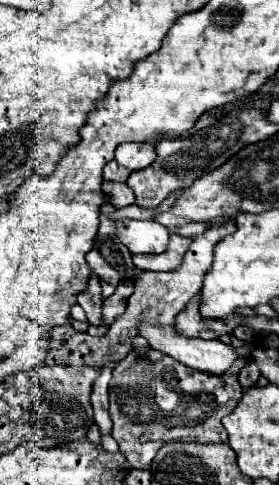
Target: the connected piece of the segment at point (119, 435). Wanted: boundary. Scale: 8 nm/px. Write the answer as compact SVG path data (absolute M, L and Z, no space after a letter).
M237 348L236 351L240 360L234 362L230 372L226 372L224 376L212 376L206 372L198 372L194 368L180 364L178 360L170 356L142 358L142 354L138 354L136 350L116 364L112 372L112 384L110 384L110 418L114 422L112 438L118 442L122 454L126 456L132 468L148 468L156 452L168 442L184 440L184 442L198 442L198 444L220 444L228 440L228 434L220 420L226 414L230 414L242 398L238 374L250 357L250 352L246 348Z

